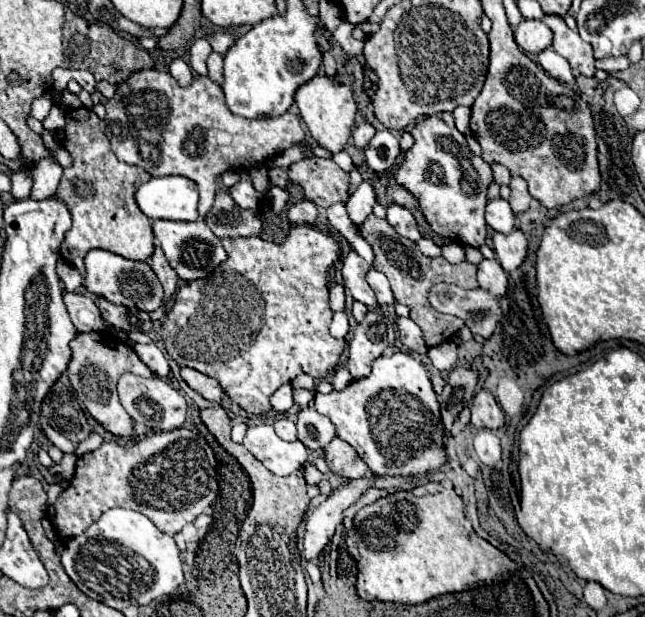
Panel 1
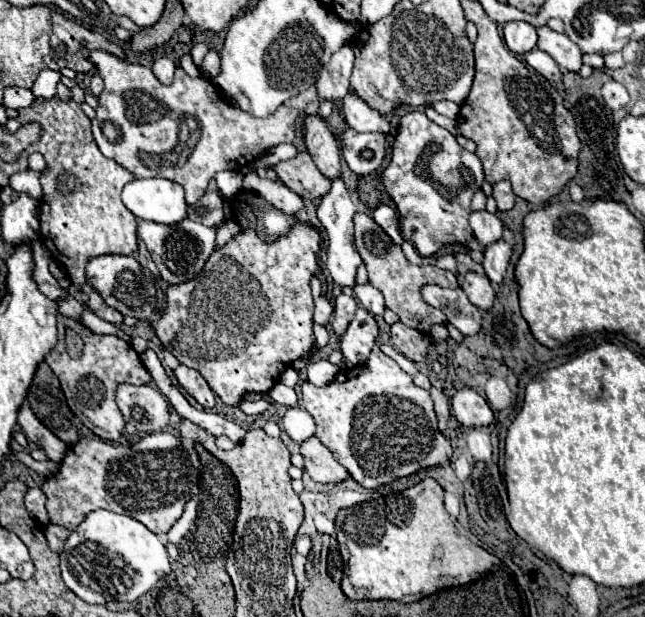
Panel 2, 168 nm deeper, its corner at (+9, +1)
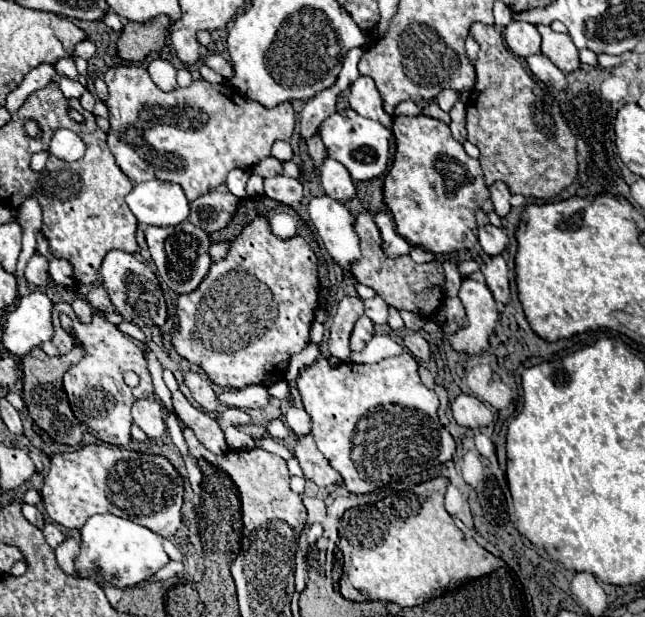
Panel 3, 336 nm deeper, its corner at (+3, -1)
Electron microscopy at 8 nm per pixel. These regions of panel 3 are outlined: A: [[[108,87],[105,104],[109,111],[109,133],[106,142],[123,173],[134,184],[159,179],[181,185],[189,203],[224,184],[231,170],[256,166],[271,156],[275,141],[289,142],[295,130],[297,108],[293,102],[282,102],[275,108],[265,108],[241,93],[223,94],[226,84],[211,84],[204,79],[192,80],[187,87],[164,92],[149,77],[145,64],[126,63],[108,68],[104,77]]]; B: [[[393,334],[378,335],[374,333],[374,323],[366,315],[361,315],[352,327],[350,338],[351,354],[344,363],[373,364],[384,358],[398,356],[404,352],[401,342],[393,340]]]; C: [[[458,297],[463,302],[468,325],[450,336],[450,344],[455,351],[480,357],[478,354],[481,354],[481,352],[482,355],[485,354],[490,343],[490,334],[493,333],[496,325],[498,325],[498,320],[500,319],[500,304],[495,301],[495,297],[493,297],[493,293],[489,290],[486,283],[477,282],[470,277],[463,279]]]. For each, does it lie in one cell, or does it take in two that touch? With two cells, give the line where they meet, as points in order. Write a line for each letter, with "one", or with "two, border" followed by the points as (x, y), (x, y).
A: one
B: two, border (374, 333), (362, 349), (352, 351)
C: one

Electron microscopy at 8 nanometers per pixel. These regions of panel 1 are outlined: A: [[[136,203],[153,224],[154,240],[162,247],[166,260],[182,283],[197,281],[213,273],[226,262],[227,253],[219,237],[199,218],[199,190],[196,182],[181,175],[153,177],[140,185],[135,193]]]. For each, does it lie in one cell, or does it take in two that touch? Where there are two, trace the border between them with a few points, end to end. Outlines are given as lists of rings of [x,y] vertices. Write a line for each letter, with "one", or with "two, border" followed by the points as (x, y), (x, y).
A: two, border (199, 218), (193, 221), (157, 218), (152, 221)

